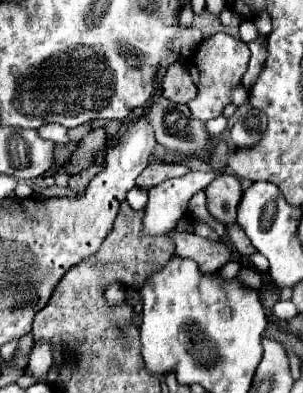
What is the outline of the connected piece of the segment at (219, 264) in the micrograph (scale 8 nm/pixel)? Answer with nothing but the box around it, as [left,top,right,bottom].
[169,232,231,274]

